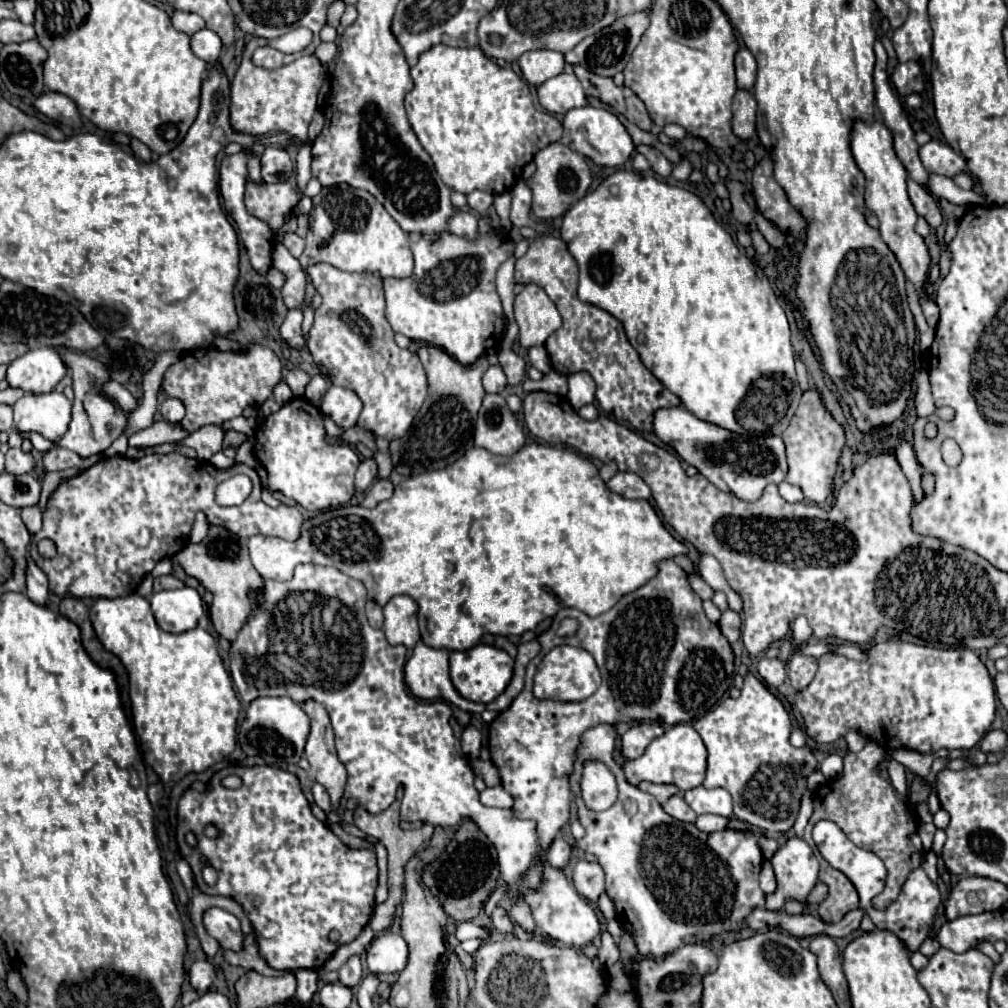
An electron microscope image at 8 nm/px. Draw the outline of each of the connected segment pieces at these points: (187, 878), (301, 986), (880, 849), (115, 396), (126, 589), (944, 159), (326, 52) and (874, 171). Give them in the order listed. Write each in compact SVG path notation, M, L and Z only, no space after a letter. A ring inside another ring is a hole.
M181 858L176 864L178 875L186 889L191 889L195 886L193 873L190 865Z
M297 971L297 1001L309 1005L317 991L317 973L315 971Z
M867 741L867 745L859 753L847 753L845 755L845 769L843 773L821 785L813 795L815 811L805 827L805 841L813 845L811 841L811 829L819 819L835 821L841 831L861 849L875 853L887 867L887 885L885 891L899 891L905 877L921 865L923 853L911 843L911 833L917 831L917 821L911 809L903 799L897 797L893 785L885 781L877 771L875 765L885 757L885 751L879 745L873 745L873 741Z
M105 381L101 389L103 389L103 393L105 393L107 397L111 397L123 411L133 411L133 409L137 407L137 399L135 399L121 383L117 383L117 381Z
M175 451L165 455L145 455L141 459L107 457L81 471L73 479L63 479L57 485L43 511L43 529L31 537L31 557L49 577L49 591L59 597L127 597L137 591L141 579L153 571L157 561L177 555L189 543L189 533L193 529L197 511L203 511L207 515L209 525L219 525L239 537L267 535L295 541L297 529L301 529L301 521L305 521L295 507L281 505L277 509L271 509L269 505L265 505L261 501L259 475L255 473L255 469L243 463L233 465L225 471L217 471L209 461L189 459ZM235 473L245 473L247 477L251 477L253 493L239 507L221 507L215 503L215 487ZM45 537L53 539L57 545L57 555L53 559L43 559L37 551L37 543Z
M929 141L919 147L919 157L923 167L929 173L939 173L945 177L953 177L965 171L965 159L959 157L947 143Z
M321 43L321 45L315 49L315 55L319 57L321 63L329 65L329 63L335 59L335 55L337 55L337 45L335 45L335 43Z
M857 121L857 125L853 127L853 135L851 135L851 151L853 151L857 167L863 171L863 175L867 179L865 205L877 215L877 219L881 223L879 225L881 239L895 253L905 277L913 283L919 305L923 309L923 315L925 315L929 327L937 327L939 307L929 295L925 295L931 257L929 257L929 249L927 249L925 239L919 233L915 233L917 213L913 209L913 203L909 201L909 195L907 195L907 171L893 151L891 131L881 121L875 121L873 125Z

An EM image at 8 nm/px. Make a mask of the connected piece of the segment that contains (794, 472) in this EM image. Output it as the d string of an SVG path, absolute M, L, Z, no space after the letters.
M807 391L791 419L791 425L781 435L787 447L787 463L789 473L787 481L797 485L809 503L821 505L833 491L833 477L837 471L837 459L845 445L843 427L831 417L831 413L823 407L817 391Z

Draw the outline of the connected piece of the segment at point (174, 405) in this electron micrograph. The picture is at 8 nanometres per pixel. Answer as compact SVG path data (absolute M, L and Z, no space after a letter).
M169 397L165 403L161 403L159 411L171 423L179 423L183 419L183 403L179 399L171 399Z

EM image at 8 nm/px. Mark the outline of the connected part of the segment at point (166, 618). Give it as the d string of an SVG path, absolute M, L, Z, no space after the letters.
M193 587L153 593L149 603L157 625L169 633L189 631L197 627L197 621L205 615L203 599Z

